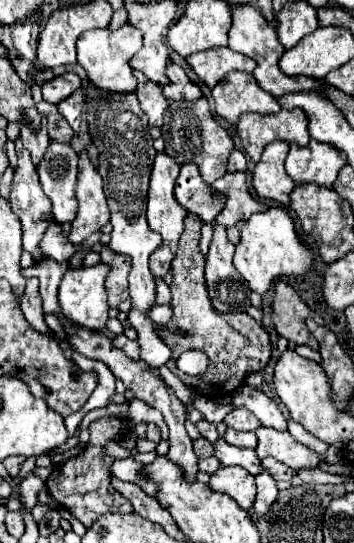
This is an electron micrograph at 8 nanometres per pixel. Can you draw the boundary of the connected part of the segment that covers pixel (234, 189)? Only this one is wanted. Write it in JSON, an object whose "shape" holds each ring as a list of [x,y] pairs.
{"shape":[[[227,172],[211,184],[211,188],[227,198],[223,212],[215,218],[215,224],[235,226],[239,220],[247,220],[253,212],[261,212],[267,206],[261,200],[255,200],[245,184],[243,172]]]}

